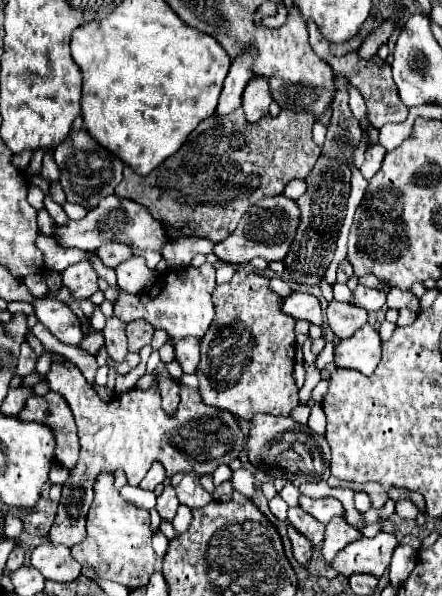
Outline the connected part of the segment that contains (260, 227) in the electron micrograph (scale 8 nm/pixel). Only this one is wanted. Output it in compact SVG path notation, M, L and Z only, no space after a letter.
M271 196L271 198L261 198L257 204L253 204L241 224L237 226L235 232L231 232L223 242L219 242L215 246L215 254L225 260L225 262L233 262L233 264L243 264L249 262L253 258L263 258L267 262L275 262L275 260L285 260L285 254L289 252L289 246L293 244L293 238L297 234L297 226L299 226L299 206L295 200L281 196Z

